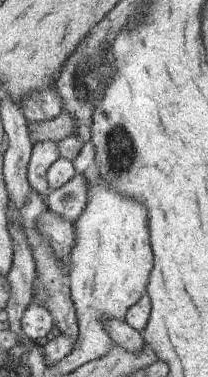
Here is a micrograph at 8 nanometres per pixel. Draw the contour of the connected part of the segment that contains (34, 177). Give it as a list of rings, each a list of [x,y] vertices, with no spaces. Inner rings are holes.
[[[39,142],[32,147],[28,163],[28,182],[33,191],[46,198],[51,193],[46,175],[54,161],[60,158],[59,144]]]

